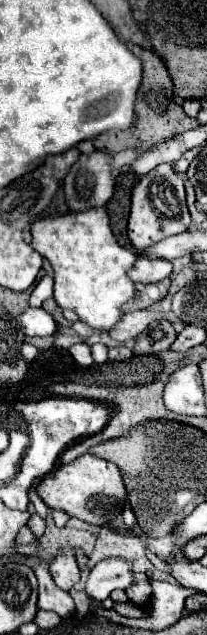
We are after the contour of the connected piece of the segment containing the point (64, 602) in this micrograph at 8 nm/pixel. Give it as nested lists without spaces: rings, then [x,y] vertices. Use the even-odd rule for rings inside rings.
[[[38,565],[34,573],[36,573],[38,585],[40,585],[38,609],[42,609],[42,611],[54,611],[54,613],[58,613],[62,619],[72,617],[72,615],[76,613],[74,601],[72,601],[72,597],[70,597],[66,591],[60,591],[60,589],[56,587],[56,583],[54,583],[52,577],[50,577],[48,567]]]

